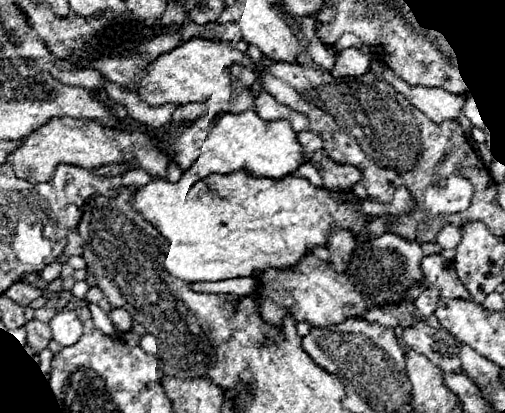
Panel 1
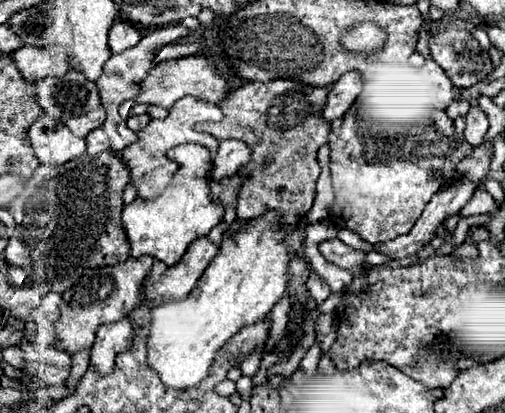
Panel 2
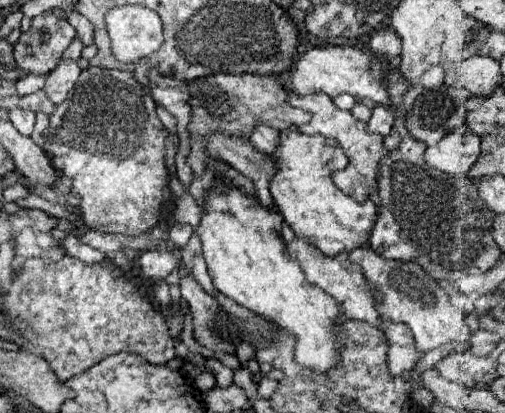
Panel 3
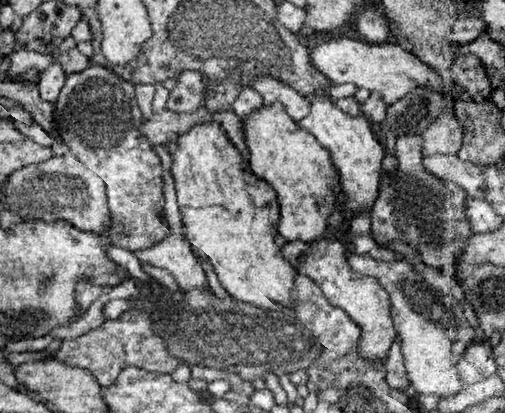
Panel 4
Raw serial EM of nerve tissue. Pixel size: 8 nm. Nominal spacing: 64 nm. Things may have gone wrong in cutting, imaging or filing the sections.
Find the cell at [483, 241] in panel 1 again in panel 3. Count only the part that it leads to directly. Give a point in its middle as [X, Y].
[37, 53]

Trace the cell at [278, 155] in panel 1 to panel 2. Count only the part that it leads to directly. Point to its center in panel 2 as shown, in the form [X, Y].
[163, 228]

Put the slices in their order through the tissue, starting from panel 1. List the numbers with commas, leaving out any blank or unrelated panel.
1, 4, 3, 2

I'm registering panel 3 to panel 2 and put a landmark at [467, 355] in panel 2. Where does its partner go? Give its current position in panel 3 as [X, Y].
[32, 345]

